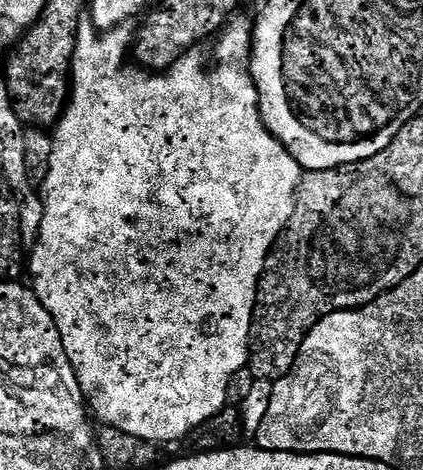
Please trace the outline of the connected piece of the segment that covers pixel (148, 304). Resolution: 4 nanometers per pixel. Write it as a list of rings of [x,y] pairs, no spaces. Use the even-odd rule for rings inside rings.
[[[125,28],[110,30],[100,36],[93,34],[82,33],[73,53],[69,101],[55,127],[51,168],[43,184],[45,207],[38,233],[41,235],[37,238],[37,247],[34,250],[32,247],[27,270],[30,275],[33,273],[32,290],[37,293],[43,308],[47,308],[49,315],[57,321],[59,336],[63,336],[63,348],[67,348],[67,356],[75,368],[90,411],[96,417],[98,414],[104,425],[119,428],[138,440],[158,444],[177,442],[180,438],[188,439],[199,424],[225,409],[231,378],[247,366],[250,302],[265,270],[269,252],[293,215],[303,171],[291,152],[287,152],[280,140],[265,127],[259,92],[248,69],[237,64],[217,64],[214,70],[208,70],[200,49],[194,48],[175,60],[168,70],[150,72],[136,65],[125,66],[125,53],[131,50],[131,34],[129,38]]]

